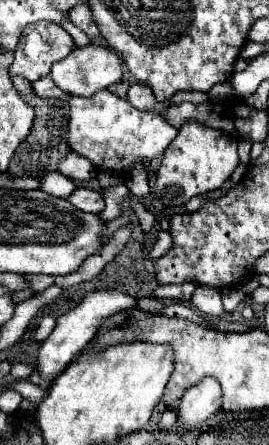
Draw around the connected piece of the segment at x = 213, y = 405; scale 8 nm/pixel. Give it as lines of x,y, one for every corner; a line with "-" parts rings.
210,376
202,378
192,390
180,398
178,406
178,422
184,428
204,428
208,420
222,408
222,388
220,382

